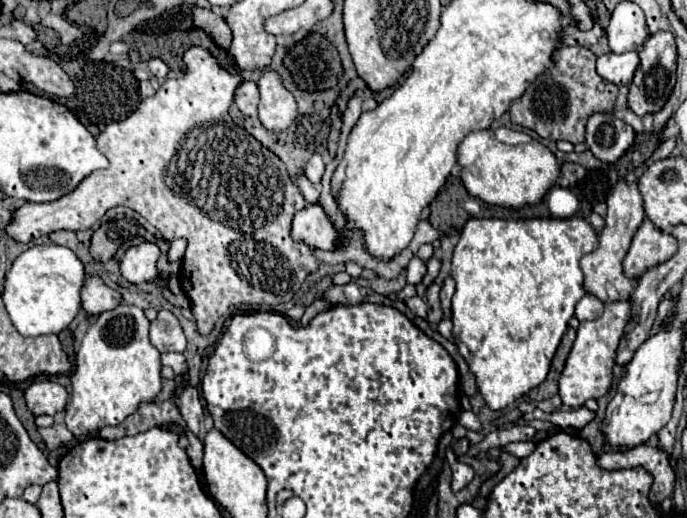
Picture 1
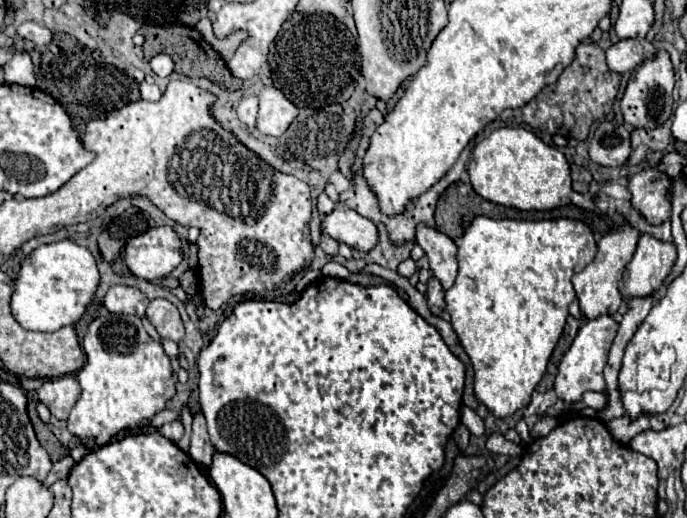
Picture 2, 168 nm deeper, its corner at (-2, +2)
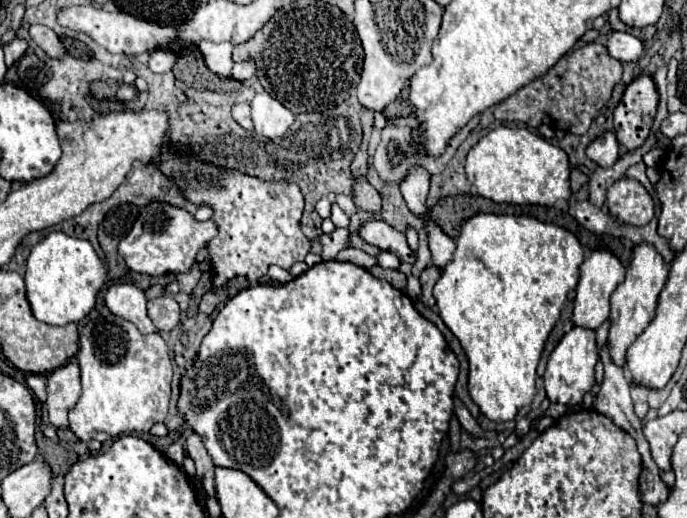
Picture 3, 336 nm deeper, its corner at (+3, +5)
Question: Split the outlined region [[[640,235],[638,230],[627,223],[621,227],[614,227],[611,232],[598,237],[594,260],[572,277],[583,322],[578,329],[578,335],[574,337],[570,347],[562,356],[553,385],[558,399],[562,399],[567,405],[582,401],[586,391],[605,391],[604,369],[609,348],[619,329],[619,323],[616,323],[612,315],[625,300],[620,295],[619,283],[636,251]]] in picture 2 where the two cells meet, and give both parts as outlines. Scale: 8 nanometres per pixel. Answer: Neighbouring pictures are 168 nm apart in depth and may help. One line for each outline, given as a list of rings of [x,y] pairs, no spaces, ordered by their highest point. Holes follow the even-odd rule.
[[[630,224],[614,227],[611,232],[597,239],[597,252],[594,260],[572,277],[573,287],[582,311],[583,320],[597,319],[602,315],[614,315],[625,300],[620,295],[619,283],[626,266],[632,260],[637,248],[640,232]]]
[[[602,315],[597,319],[583,320],[578,335],[562,356],[553,385],[553,389],[565,404],[573,405],[582,401],[586,391],[605,391],[604,369],[608,360],[609,348],[616,337],[619,323],[610,315]]]

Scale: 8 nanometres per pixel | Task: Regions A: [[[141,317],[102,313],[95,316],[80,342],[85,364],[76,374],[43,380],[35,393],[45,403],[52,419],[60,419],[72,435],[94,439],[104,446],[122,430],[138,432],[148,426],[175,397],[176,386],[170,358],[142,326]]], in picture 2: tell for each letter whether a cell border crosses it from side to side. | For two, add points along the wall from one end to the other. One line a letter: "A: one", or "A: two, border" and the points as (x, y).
A: two, border (74, 375), (74, 378), (79, 383), (80, 392), (67, 416), (65, 424)

